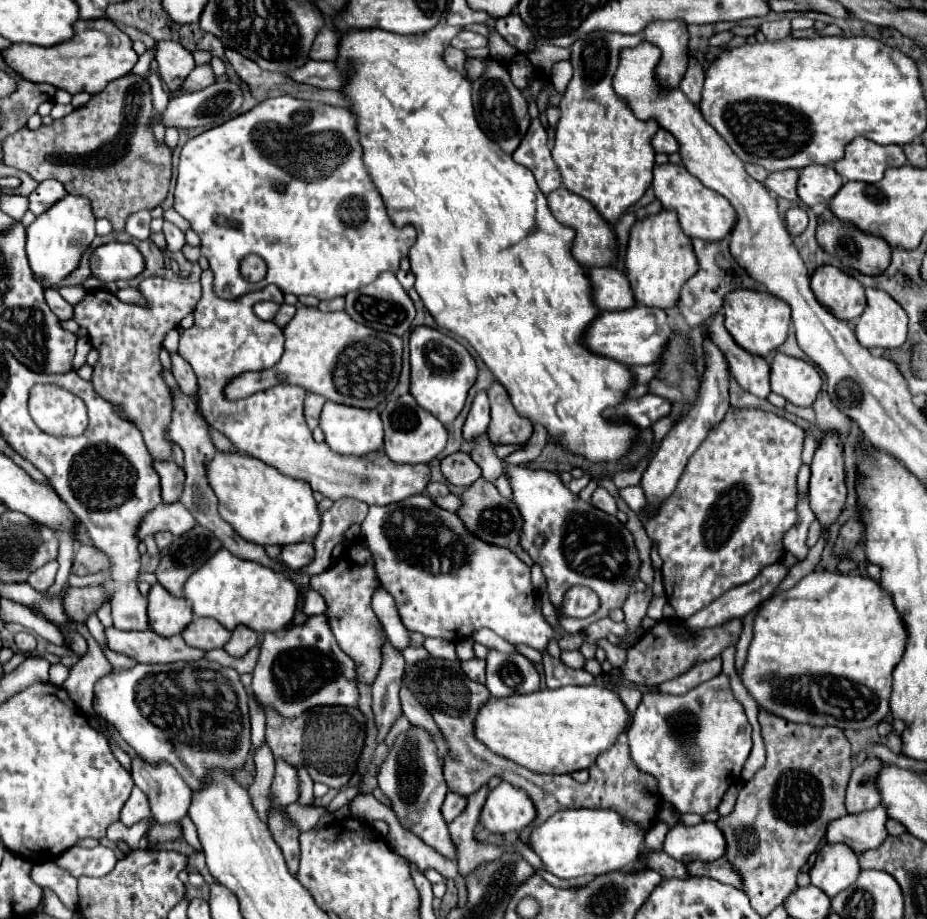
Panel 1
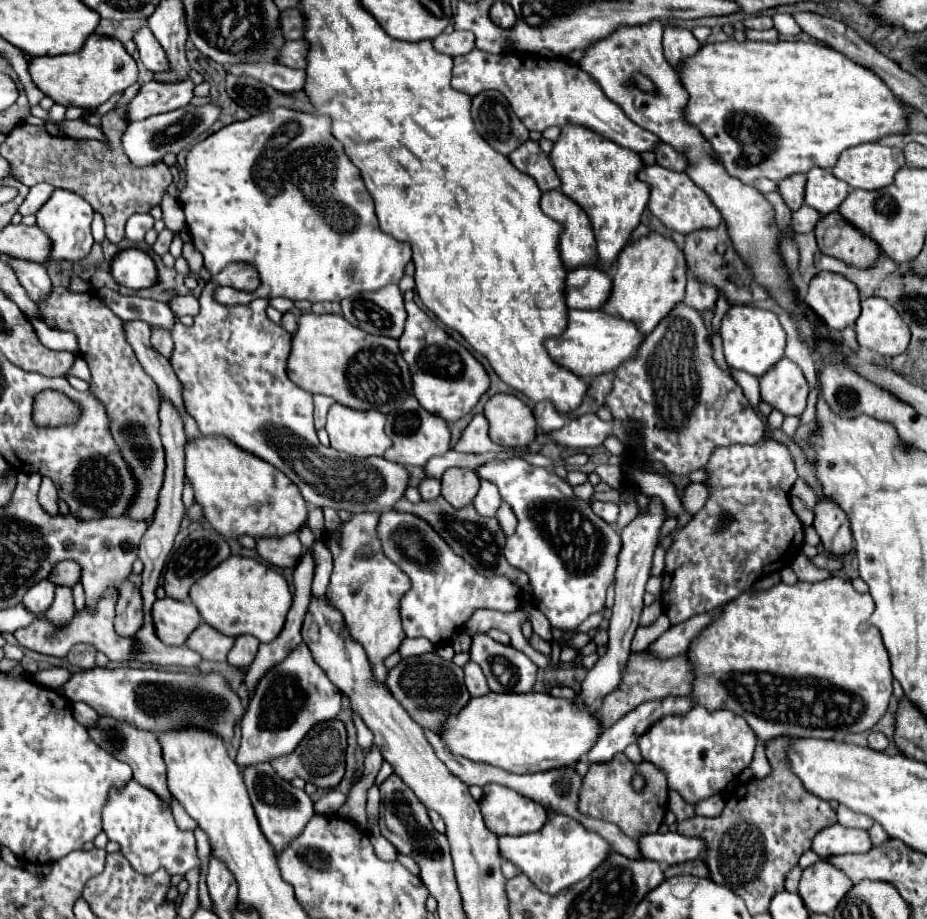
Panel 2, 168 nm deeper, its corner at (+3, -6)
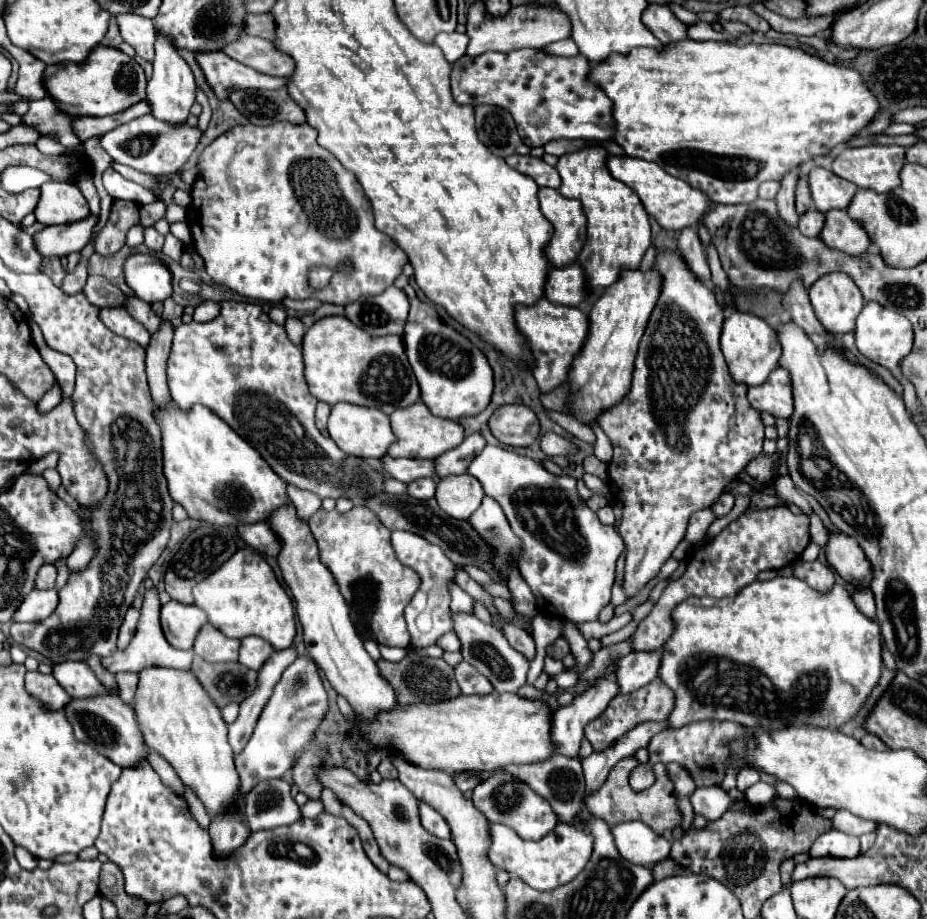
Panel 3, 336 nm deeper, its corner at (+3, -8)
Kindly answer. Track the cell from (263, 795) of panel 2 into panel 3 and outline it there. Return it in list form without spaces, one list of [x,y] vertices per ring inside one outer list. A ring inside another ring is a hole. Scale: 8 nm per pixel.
[[[282,779],[258,783],[246,797],[246,821],[252,831],[290,825],[300,819],[300,807]]]

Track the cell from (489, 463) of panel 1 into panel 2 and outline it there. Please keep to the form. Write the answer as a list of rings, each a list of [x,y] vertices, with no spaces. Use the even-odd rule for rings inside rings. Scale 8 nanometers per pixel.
[[[480,481],[480,491],[478,495],[474,497],[474,505],[476,505],[476,511],[484,517],[494,517],[496,515],[496,509],[500,507],[500,493],[496,489],[496,485],[492,485],[490,481]]]

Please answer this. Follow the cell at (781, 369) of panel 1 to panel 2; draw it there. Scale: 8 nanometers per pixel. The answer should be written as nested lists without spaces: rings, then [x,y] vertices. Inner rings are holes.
[[[786,357],[760,377],[762,399],[784,415],[802,415],[808,393],[810,387],[802,369]]]

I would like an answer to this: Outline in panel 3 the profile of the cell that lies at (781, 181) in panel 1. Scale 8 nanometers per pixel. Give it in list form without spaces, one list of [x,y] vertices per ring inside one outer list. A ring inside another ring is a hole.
[[[800,177],[798,185],[796,185],[796,213],[802,215],[808,209],[812,209],[812,197],[810,197],[810,189],[808,189],[808,181],[804,177]]]

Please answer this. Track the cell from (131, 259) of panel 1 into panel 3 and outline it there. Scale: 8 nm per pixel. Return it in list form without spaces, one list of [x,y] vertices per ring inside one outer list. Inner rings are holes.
[[[132,253],[126,259],[124,275],[134,295],[146,303],[166,301],[172,295],[172,275],[156,255]]]

